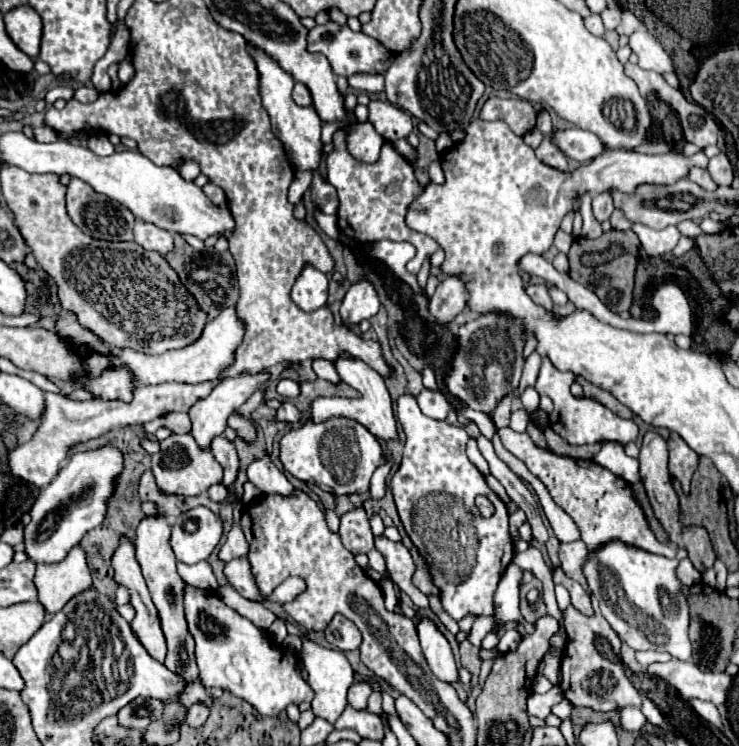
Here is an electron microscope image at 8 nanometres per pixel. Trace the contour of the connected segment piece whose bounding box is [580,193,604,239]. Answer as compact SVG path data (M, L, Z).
M585 193L581 199L580 207L580 214L583 219L581 236L595 239L600 237L604 231L600 223L593 216L591 203L591 196L588 193Z

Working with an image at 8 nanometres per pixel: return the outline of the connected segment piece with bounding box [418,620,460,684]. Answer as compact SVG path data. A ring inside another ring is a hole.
M420 620L418 622L418 636L422 644L422 652L428 660L428 666L432 674L448 684L460 682L458 678L458 668L454 662L454 654L450 650L448 640L438 632L438 628L430 620Z

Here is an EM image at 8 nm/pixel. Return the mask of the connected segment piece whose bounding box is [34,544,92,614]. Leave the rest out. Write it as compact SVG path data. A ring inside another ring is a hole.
M74 546L58 564L38 564L34 584L38 588L40 604L52 614L62 610L62 606L76 594L88 590L92 578L82 546Z

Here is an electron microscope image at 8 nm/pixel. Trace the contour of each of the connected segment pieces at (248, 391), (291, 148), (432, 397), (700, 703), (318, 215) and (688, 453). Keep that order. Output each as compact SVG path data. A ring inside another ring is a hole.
M262 370L262 372L256 372L256 374L248 374L248 372L242 372L238 374L238 378L230 378L230 380L222 380L220 384L216 384L212 388L212 392L198 400L192 408L192 436L196 440L196 444L202 448L202 450L210 450L210 444L212 444L212 438L216 436L222 436L224 430L226 430L226 418L236 410L240 408L256 390L262 388L264 382L270 380L270 372Z
M248 44L248 52L256 62L258 68L258 84L260 84L260 98L262 98L262 108L268 112L270 120L272 120L272 130L274 134L282 140L286 154L292 162L292 166L298 170L312 170L314 172L314 182L310 186L312 190L312 200L314 204L324 206L324 204L338 204L336 198L336 190L334 186L330 186L324 178L320 178L318 174L318 162L320 162L320 150L322 150L322 142L320 142L320 130L322 130L322 120L318 118L314 108L302 108L292 100L292 88L296 84L296 80L292 78L290 72L286 72L270 54L258 50L256 46Z
M422 390L418 394L418 406L426 416L434 420L446 420L450 412L450 404L446 402L446 398L440 392L432 392L432 390Z
M692 700L690 702L692 704L692 708L700 714L700 716L704 716L712 726L716 726L716 728L722 730L723 723L722 718L720 718L720 712L718 712L718 708L712 704L712 702L704 702L704 700Z
M319 209L314 211L314 219L318 223L322 231L334 240L338 240L340 229L338 228L338 221L336 215L326 215Z
M676 432L670 434L668 448L670 448L670 474L672 478L680 480L684 492L688 494L690 478L698 466L698 454Z

